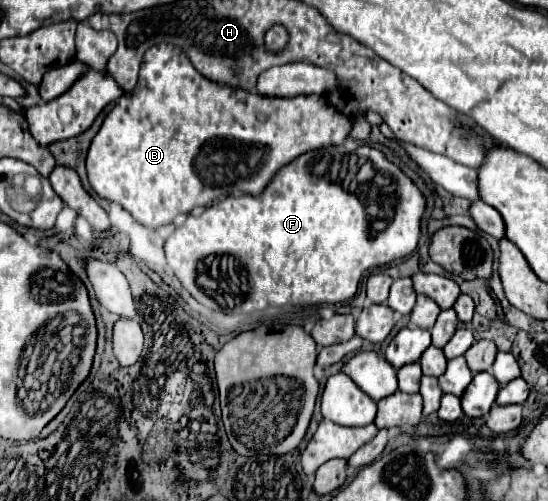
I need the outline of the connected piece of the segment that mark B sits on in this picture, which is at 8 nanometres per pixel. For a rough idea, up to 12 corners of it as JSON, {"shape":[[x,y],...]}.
{"shape":[[160,43],[92,139],[158,229],[342,143],[320,95],[224,87]]}

